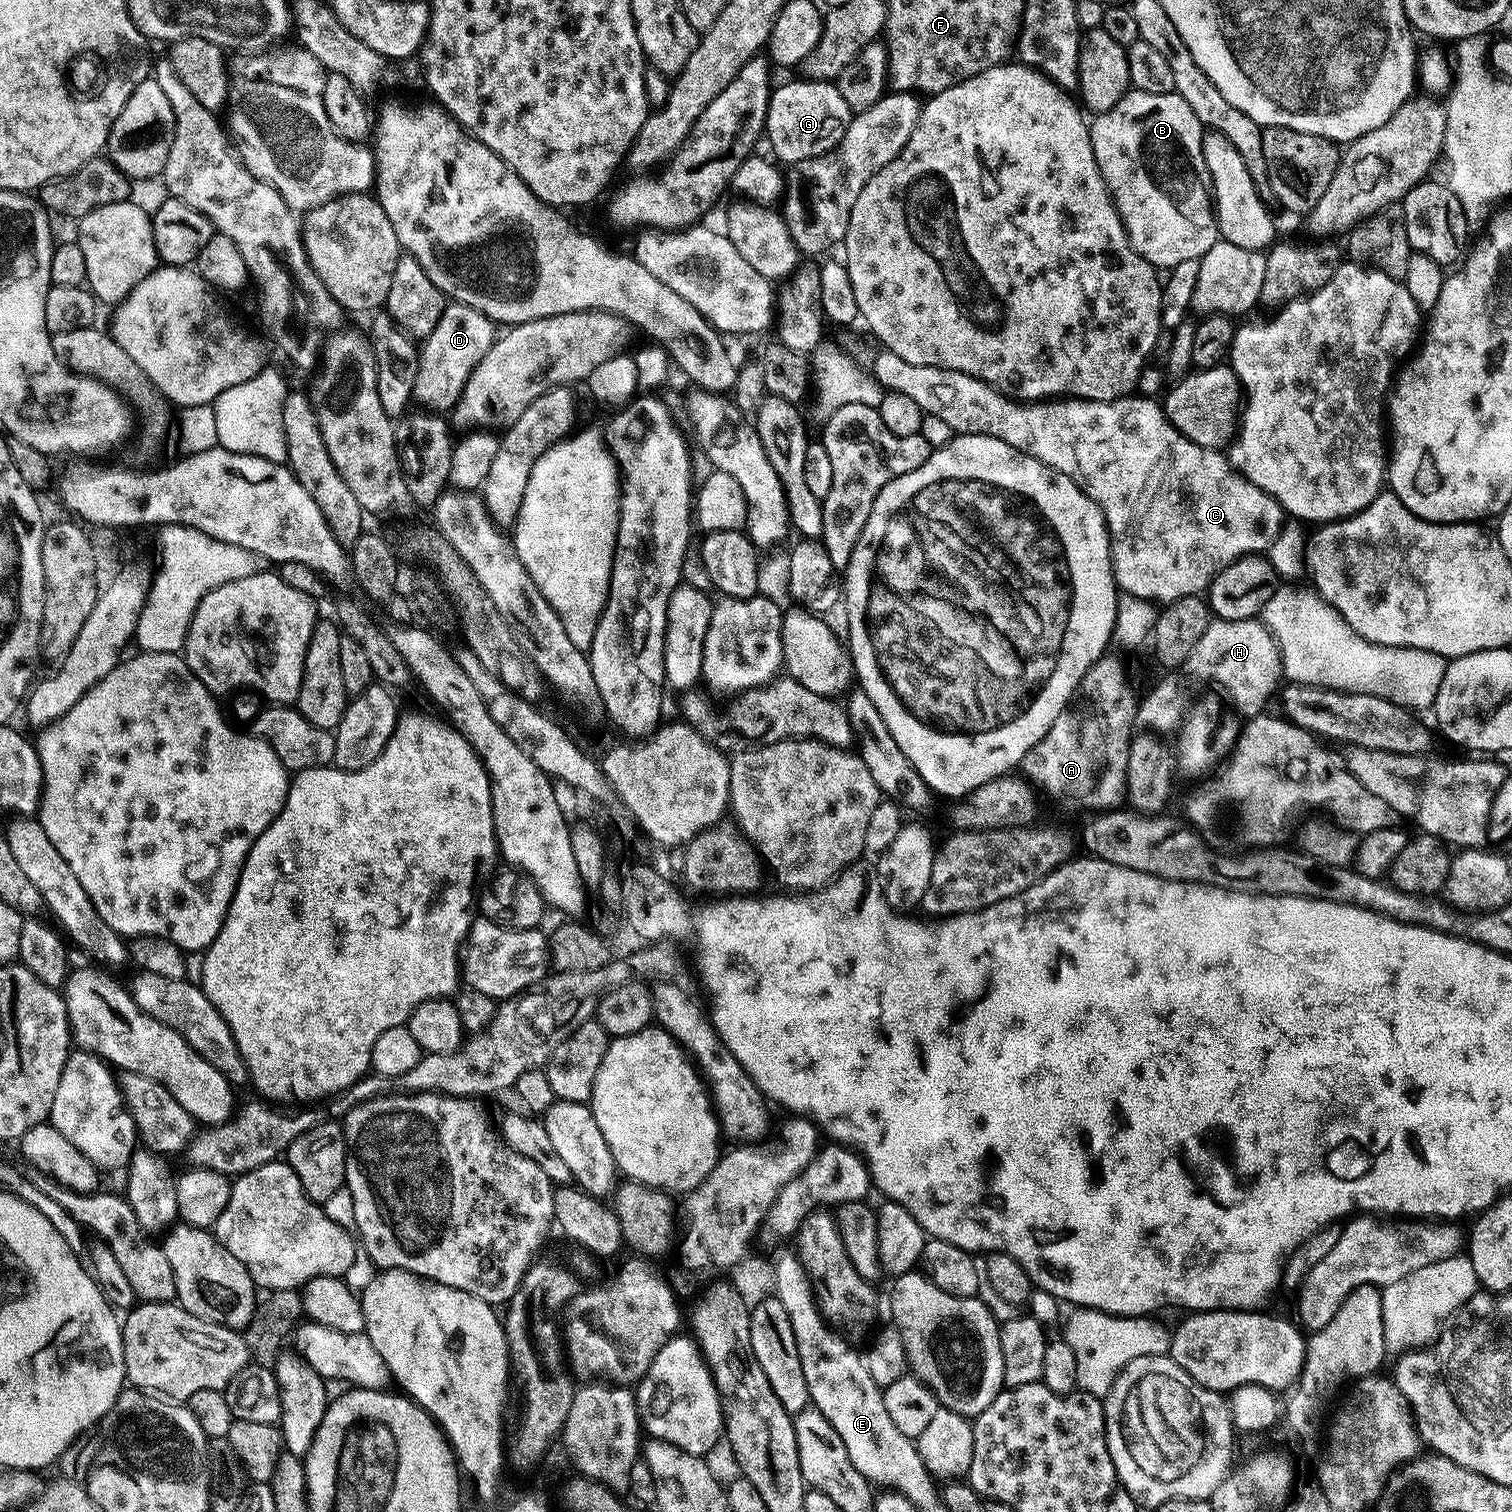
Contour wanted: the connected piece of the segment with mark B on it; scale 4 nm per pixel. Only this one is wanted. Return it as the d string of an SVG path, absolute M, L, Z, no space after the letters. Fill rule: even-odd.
M1129 90L1110 110L1099 113L1090 127L1098 170L1108 183L1112 202L1138 255L1160 270L1169 270L1186 258L1204 256L1206 250L1216 244L1218 225L1212 179L1206 170L1206 158L1202 158L1202 138L1206 129L1194 110L1190 110L1186 98L1174 90L1166 94Z

